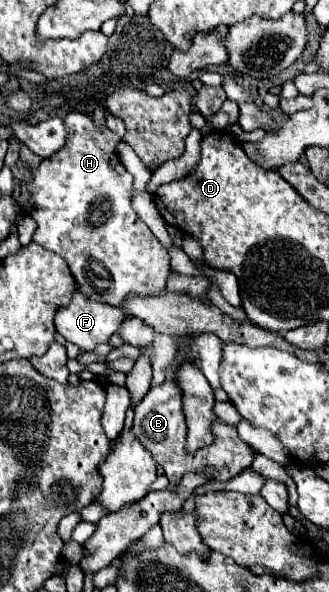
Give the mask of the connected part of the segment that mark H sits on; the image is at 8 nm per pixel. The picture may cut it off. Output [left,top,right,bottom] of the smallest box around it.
[18,112,170,306]

